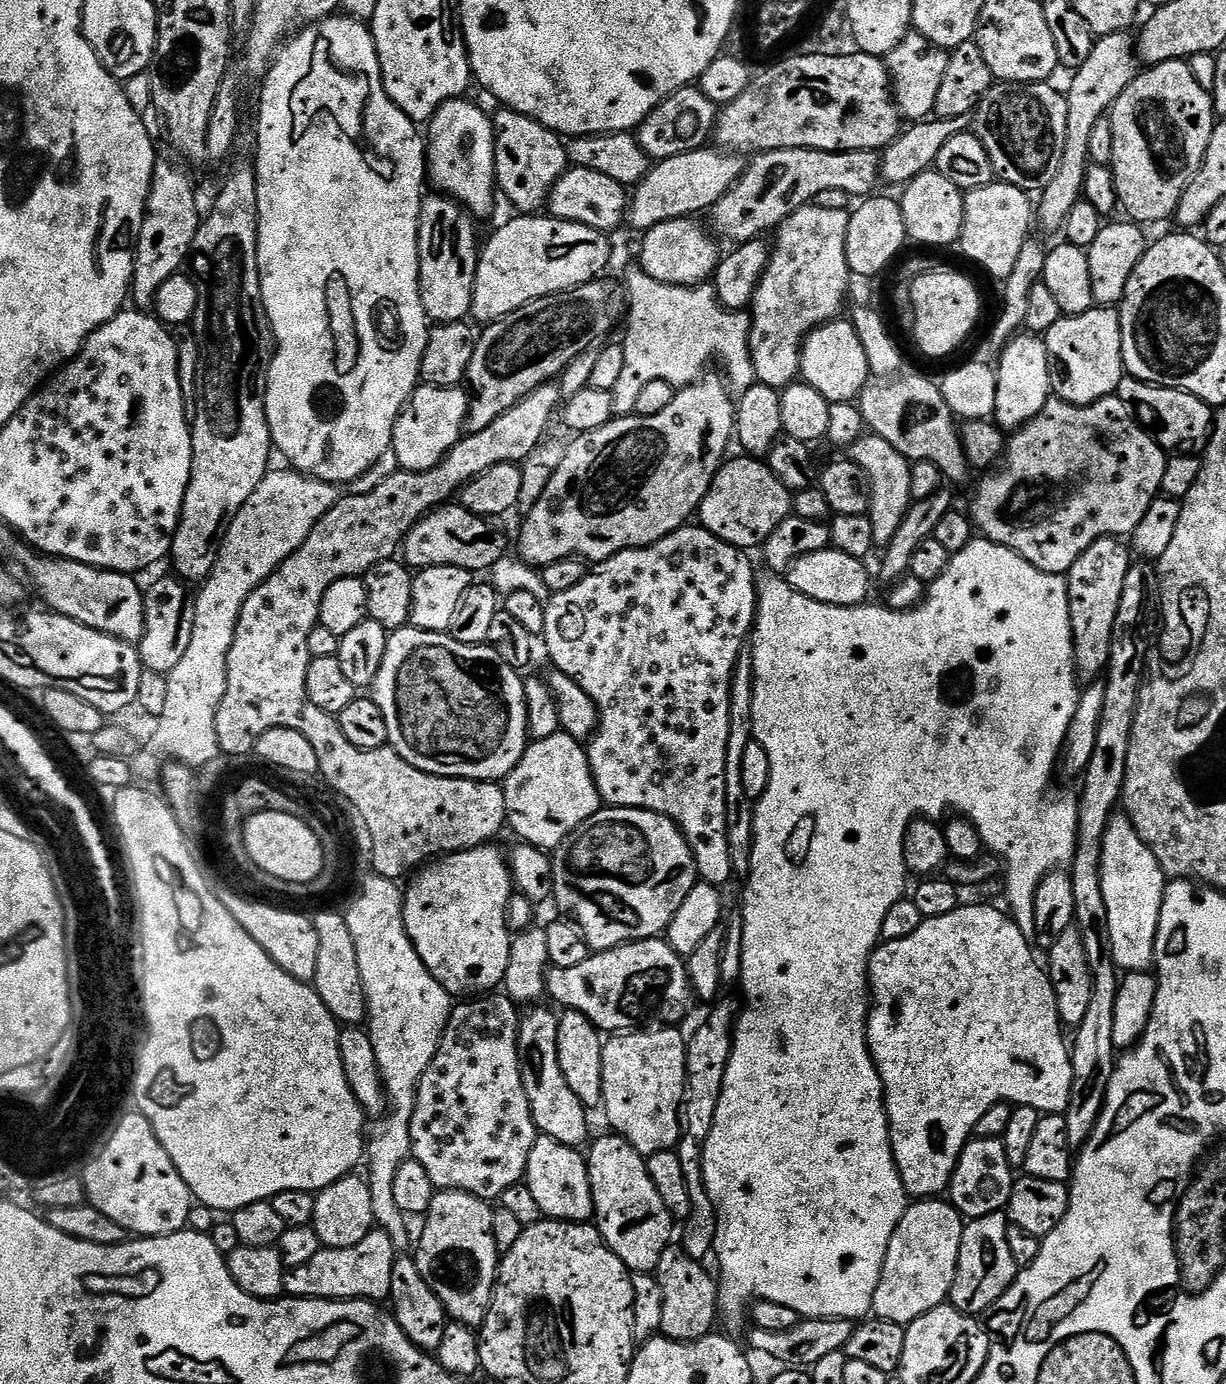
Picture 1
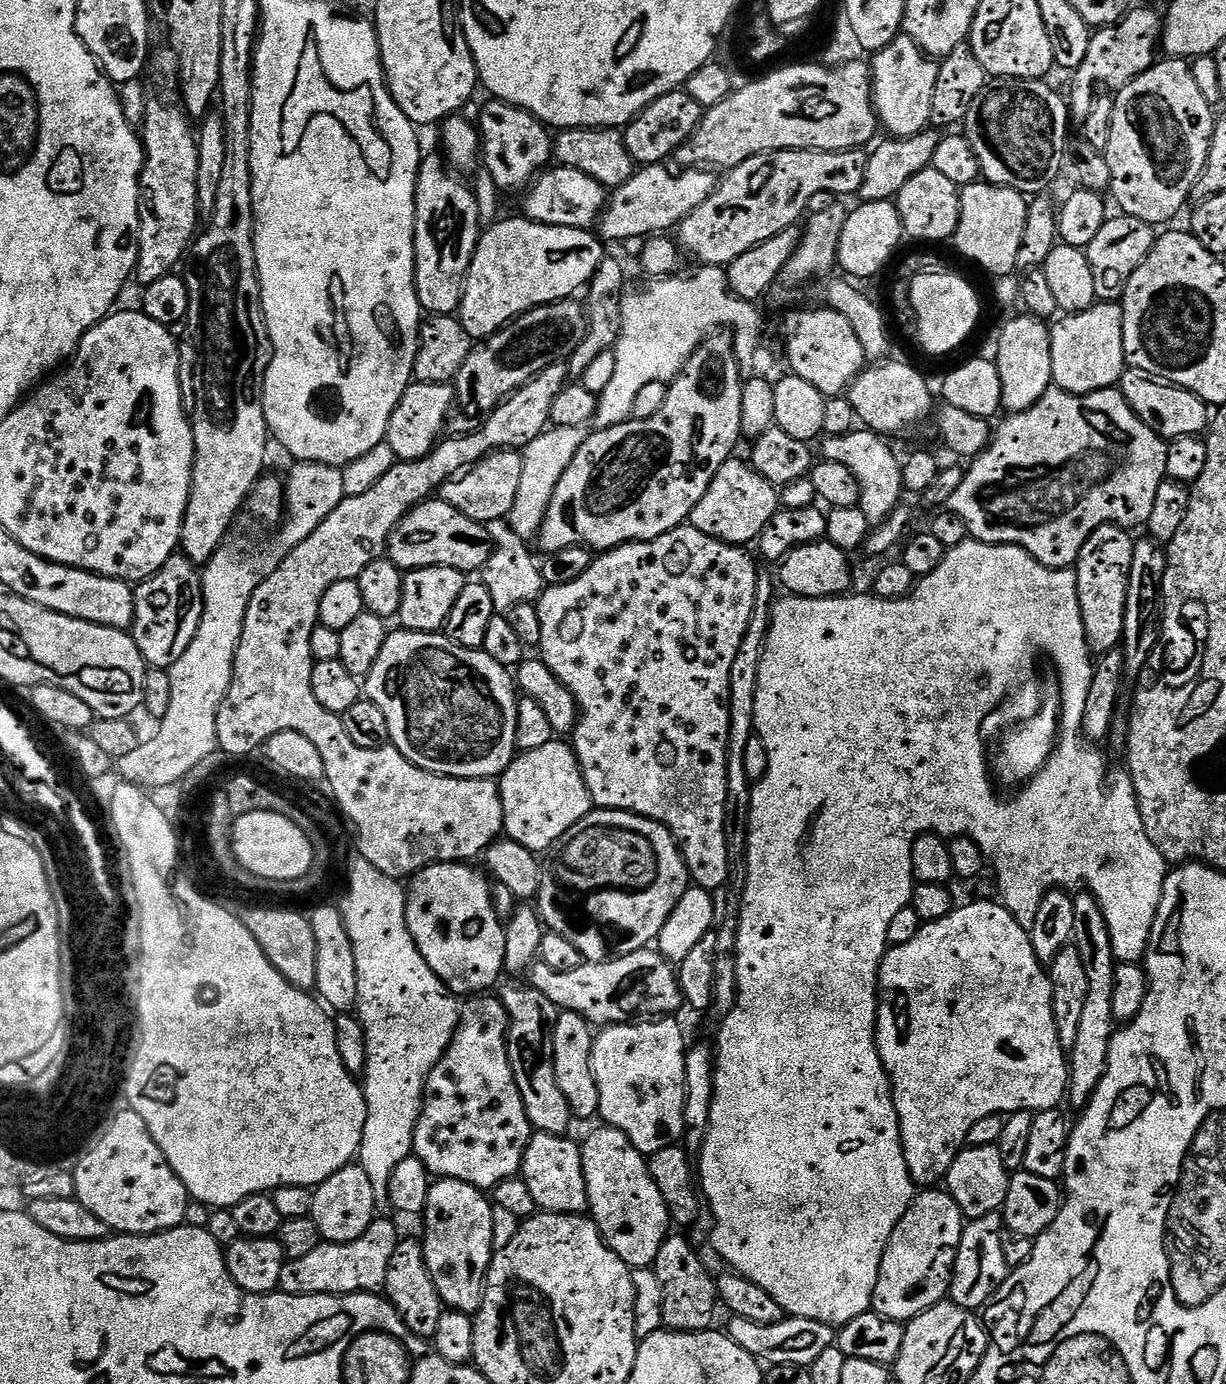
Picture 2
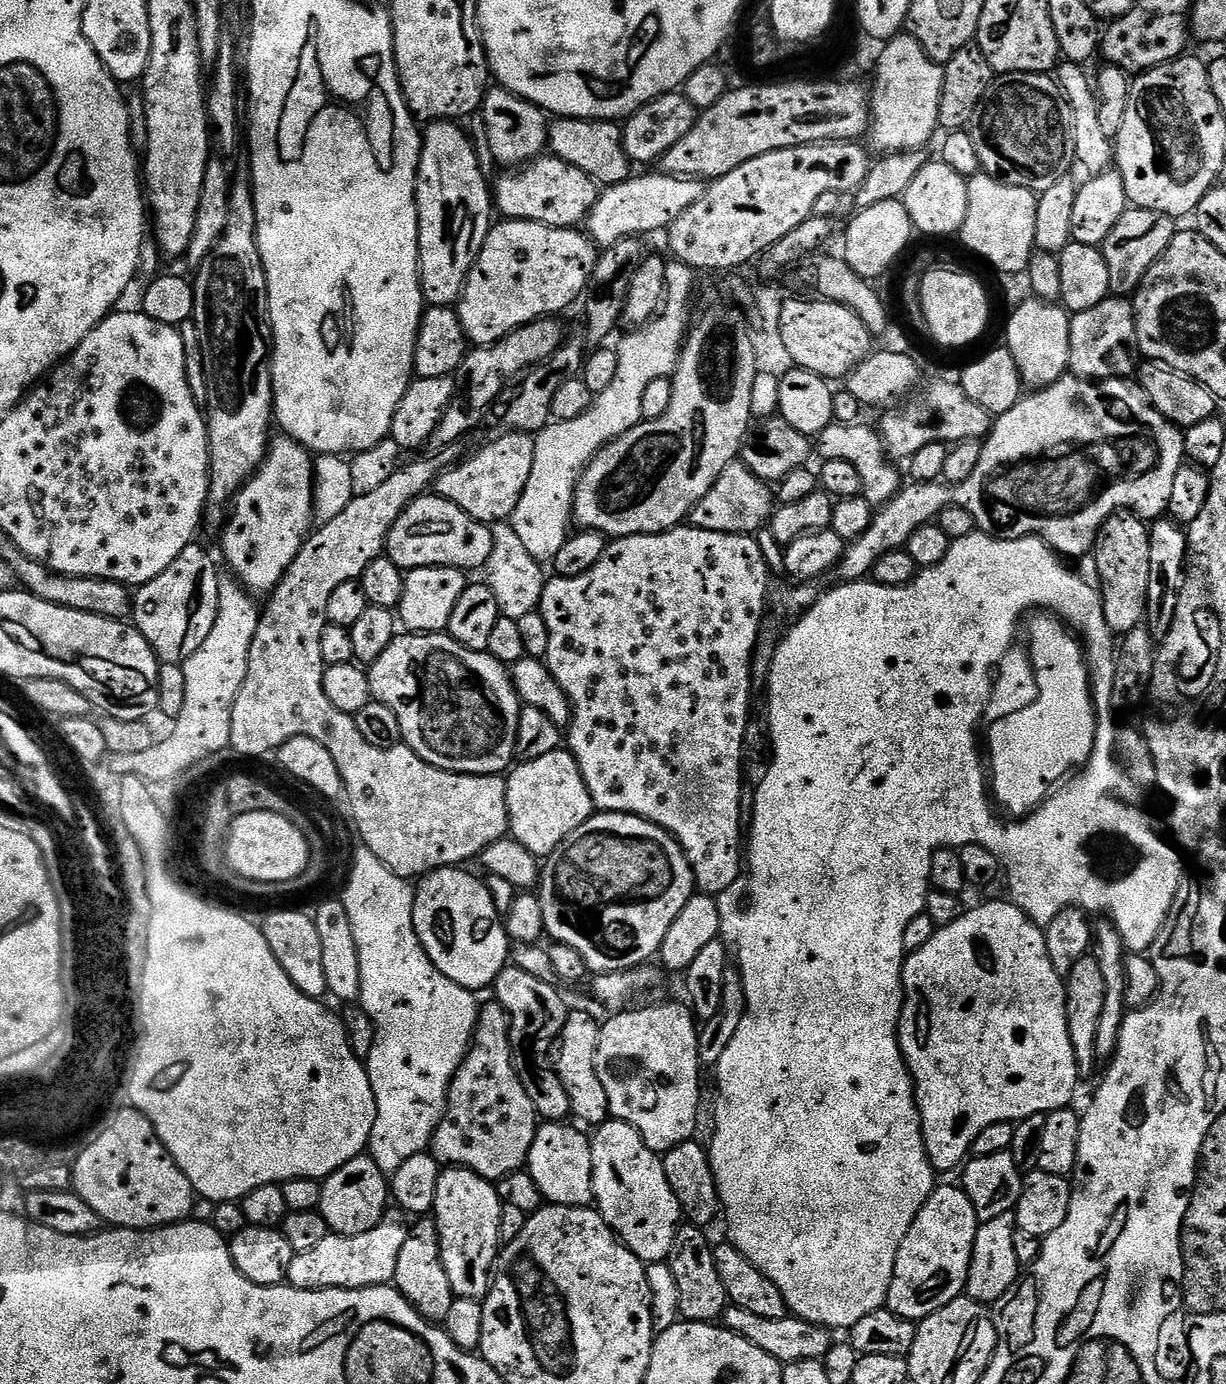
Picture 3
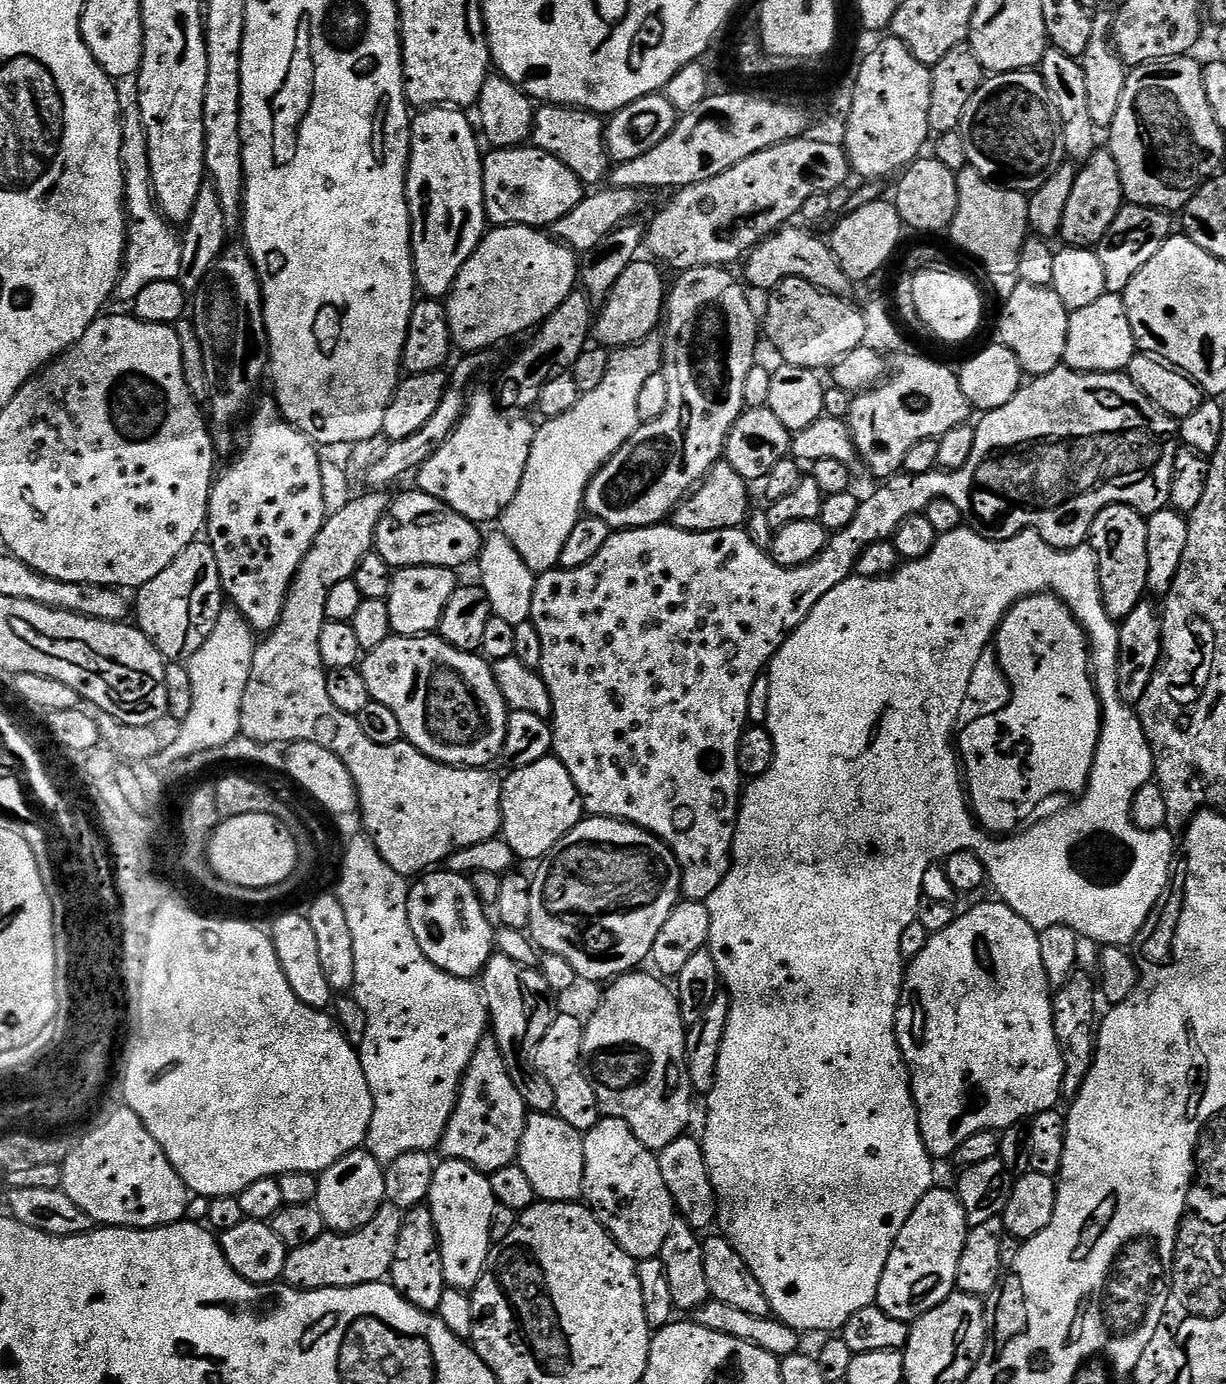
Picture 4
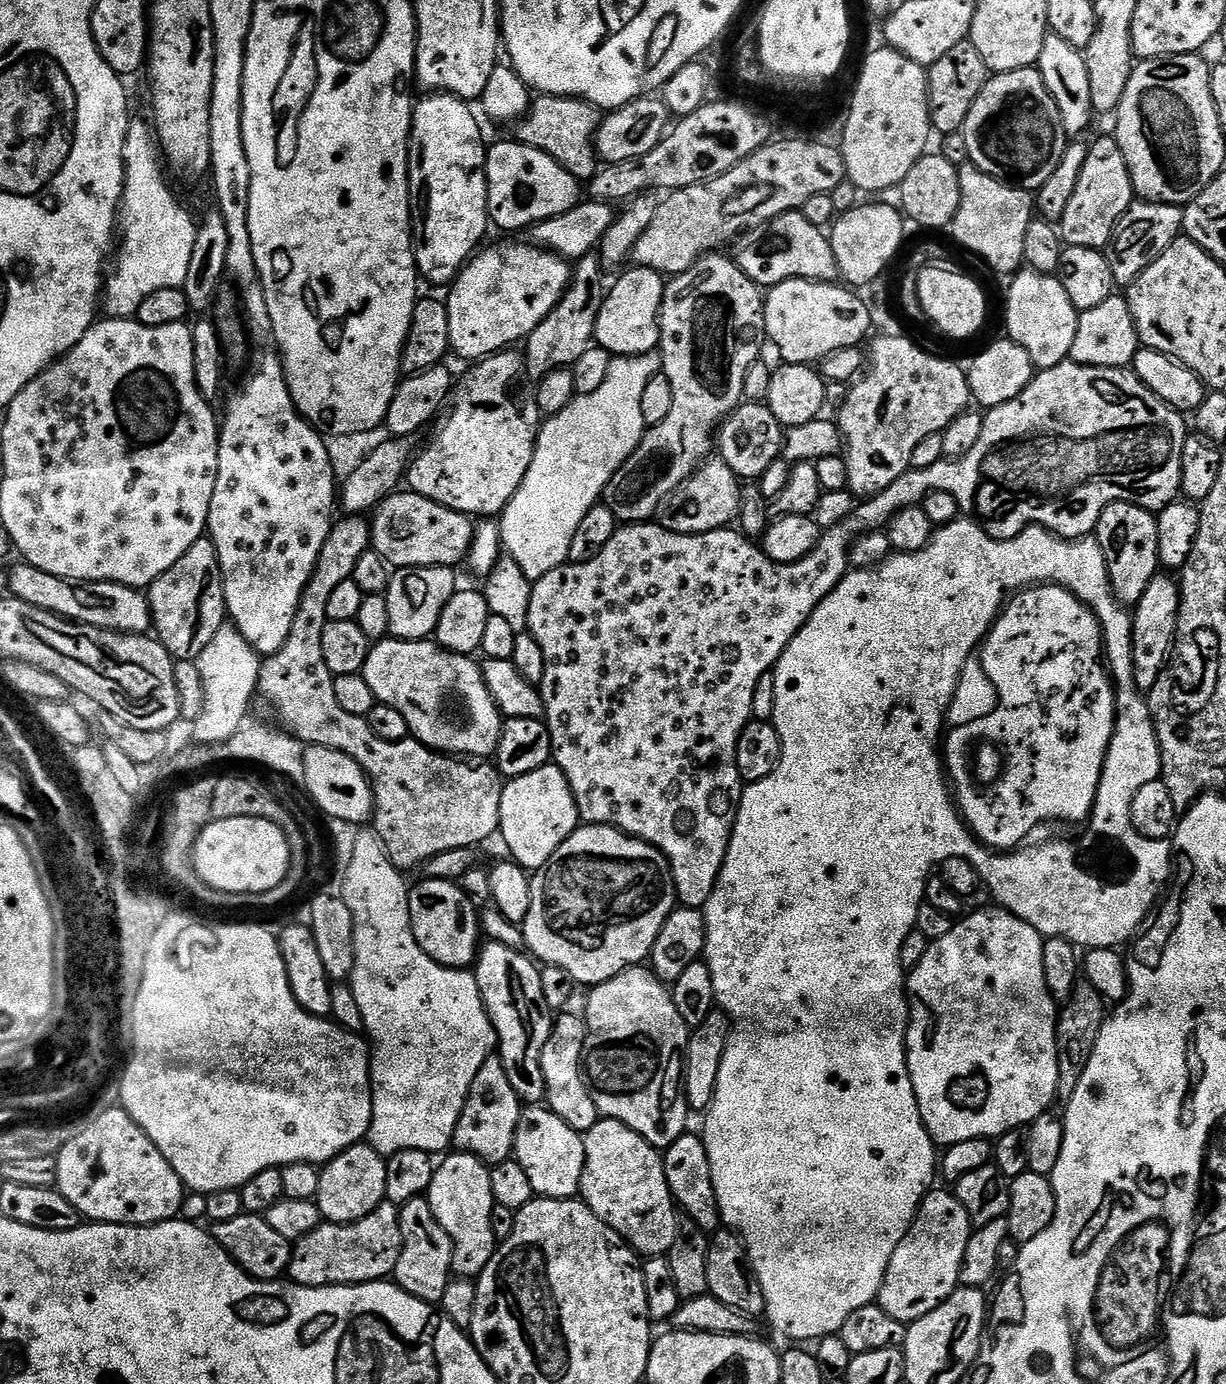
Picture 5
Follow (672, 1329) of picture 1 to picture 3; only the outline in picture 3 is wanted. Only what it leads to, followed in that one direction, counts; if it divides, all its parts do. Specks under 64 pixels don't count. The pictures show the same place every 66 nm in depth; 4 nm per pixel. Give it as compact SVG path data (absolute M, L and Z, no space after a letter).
M685 1223L676 1232L676 1241L672 1253L667 1258L666 1267L676 1279L676 1304L685 1321L693 1324L716 1322L723 1317L730 1301L722 1278L718 1278L718 1266L713 1245L708 1245L705 1229L694 1224Z

